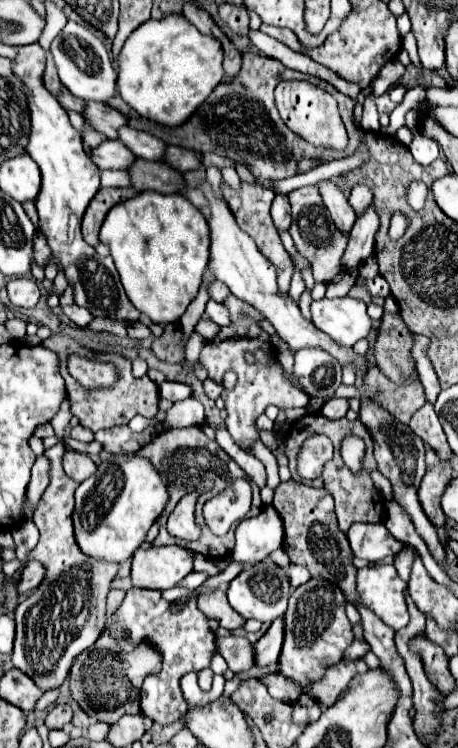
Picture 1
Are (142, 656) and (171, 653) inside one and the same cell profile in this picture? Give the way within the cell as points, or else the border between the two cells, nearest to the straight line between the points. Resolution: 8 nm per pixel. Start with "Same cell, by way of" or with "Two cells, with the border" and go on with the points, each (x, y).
Two cells, with the border (128, 643), (135, 649), (141, 643), (151, 644), (154, 648), (158, 649), (162, 657), (162, 669), (157, 674), (149, 675)

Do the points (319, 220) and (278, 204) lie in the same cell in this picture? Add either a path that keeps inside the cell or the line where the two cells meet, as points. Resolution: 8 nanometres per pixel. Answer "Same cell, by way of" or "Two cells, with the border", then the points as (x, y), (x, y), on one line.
Two cells, with the border (287, 195), (291, 206), (292, 217), (292, 225), (290, 226), (289, 232)

